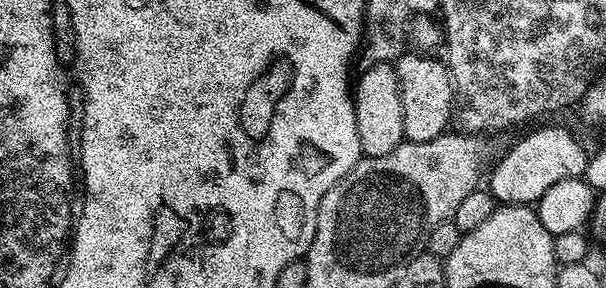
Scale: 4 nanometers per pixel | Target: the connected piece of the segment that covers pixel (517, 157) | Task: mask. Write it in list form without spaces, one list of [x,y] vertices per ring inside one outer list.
[[[543,126],[540,130],[528,129],[524,138],[519,138],[503,154],[499,163],[490,167],[489,189],[496,203],[508,206],[531,206],[545,196],[553,184],[561,180],[573,180],[586,175],[589,154],[563,126]]]

